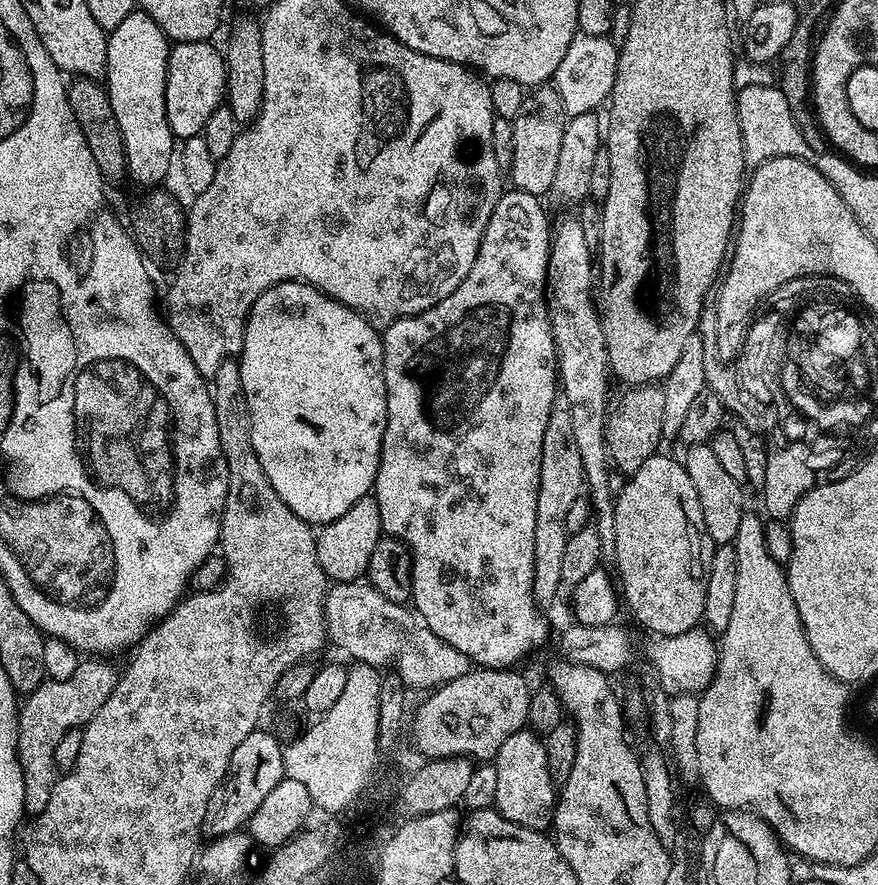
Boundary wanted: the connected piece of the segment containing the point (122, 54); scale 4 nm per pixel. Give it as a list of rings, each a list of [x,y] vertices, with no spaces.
[[[132,11],[116,28],[108,32],[108,71],[106,87],[110,106],[114,106],[114,118],[118,118],[118,130],[122,130],[122,142],[128,163],[127,175],[136,184],[156,186],[160,179],[174,168],[174,137],[166,122],[166,74],[168,73],[168,49],[170,41],[164,31],[145,12]]]

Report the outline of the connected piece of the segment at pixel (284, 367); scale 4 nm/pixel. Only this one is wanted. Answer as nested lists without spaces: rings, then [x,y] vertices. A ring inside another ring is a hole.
[[[287,280],[285,284],[276,284],[266,290],[254,302],[244,326],[244,345],[238,357],[242,374],[242,390],[246,394],[246,406],[250,420],[250,442],[258,454],[258,462],[262,462],[262,470],[266,478],[270,478],[270,486],[278,490],[278,498],[298,514],[307,524],[323,526],[334,522],[334,518],[342,518],[358,498],[369,495],[376,482],[376,471],[380,465],[380,447],[384,441],[384,431],[388,421],[386,410],[386,382],[384,381],[384,342],[381,333],[363,320],[354,310],[344,304],[332,300],[317,288],[310,287],[299,280]]]

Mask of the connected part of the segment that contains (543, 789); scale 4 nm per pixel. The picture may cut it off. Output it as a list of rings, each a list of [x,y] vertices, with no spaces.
[[[531,730],[510,734],[496,751],[494,763],[498,770],[498,794],[495,809],[510,822],[526,826],[535,832],[551,829],[556,814],[557,785],[552,782],[543,739]]]

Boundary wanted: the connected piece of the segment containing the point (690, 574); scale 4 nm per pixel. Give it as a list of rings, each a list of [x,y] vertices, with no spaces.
[[[657,454],[646,458],[638,470],[631,473],[625,482],[625,488],[615,497],[616,509],[614,510],[614,538],[616,539],[616,558],[614,567],[620,571],[618,584],[622,589],[622,600],[628,603],[632,616],[644,628],[649,628],[649,633],[657,636],[673,636],[682,634],[686,630],[697,627],[704,618],[704,603],[706,602],[706,582],[710,578],[710,562],[714,547],[710,534],[706,530],[706,522],[702,518],[702,506],[698,502],[698,490],[694,490],[694,482],[690,482],[690,474],[686,474],[683,463],[679,459],[671,460],[668,456]]]

